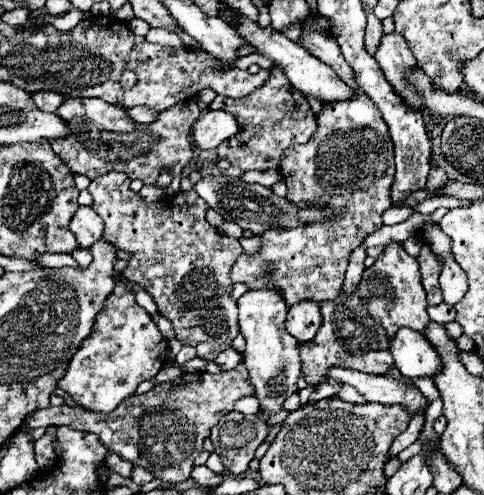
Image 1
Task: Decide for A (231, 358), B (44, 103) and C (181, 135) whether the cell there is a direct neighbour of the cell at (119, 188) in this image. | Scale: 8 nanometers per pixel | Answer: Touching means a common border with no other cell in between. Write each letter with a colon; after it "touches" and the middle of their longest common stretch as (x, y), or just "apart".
A: touches (221, 352)
B: apart
C: touches (111, 171)

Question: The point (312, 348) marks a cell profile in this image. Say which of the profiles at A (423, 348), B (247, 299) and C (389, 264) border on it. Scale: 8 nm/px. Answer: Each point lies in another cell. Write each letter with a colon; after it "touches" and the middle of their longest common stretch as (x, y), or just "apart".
A: touches (390, 352)
B: touches (300, 359)
C: touches (371, 315)

